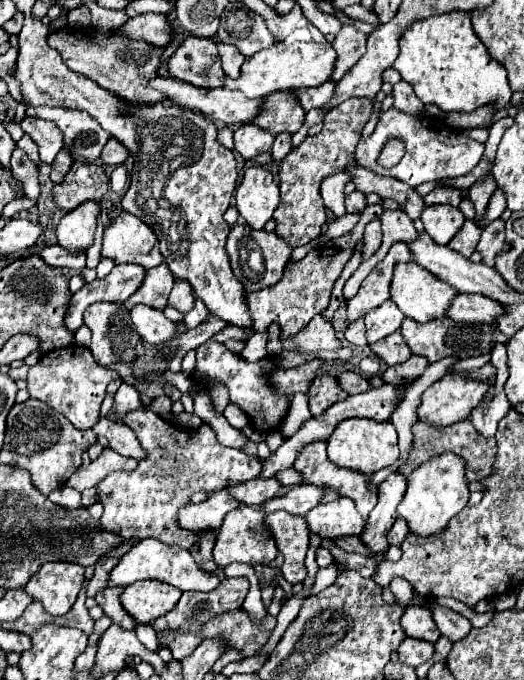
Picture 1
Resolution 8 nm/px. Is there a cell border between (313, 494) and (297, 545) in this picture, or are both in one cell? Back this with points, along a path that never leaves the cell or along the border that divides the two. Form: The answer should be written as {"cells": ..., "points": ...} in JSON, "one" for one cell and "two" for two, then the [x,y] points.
{"cells":"two","points":[[266,514],[283,510],[287,511],[287,513],[291,513],[291,515],[304,516]]}

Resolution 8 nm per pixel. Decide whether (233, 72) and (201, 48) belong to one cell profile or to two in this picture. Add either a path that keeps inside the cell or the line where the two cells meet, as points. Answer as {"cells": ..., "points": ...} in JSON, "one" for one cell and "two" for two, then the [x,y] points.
{"cells":"two","points":[[217,41],[216,44],[219,52],[219,57],[221,58],[222,68],[226,76]]}

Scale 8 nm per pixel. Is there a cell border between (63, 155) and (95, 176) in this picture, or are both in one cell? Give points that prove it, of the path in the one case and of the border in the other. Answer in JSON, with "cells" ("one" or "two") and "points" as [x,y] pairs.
{"cells":"two","points":[[56,185],[65,182],[66,176],[70,174],[71,167],[74,166],[75,161]]}

